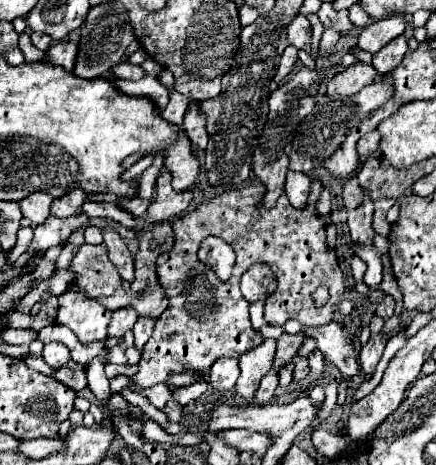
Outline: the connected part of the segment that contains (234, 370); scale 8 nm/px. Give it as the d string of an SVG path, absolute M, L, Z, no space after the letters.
M217 359L217 363L213 363L213 367L209 369L209 385L219 393L233 389L237 377L239 377L237 359Z

